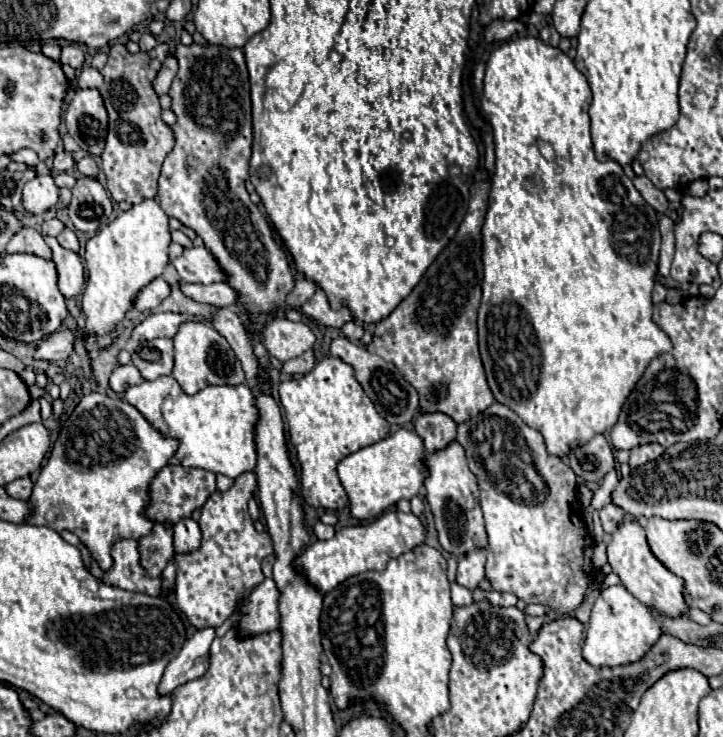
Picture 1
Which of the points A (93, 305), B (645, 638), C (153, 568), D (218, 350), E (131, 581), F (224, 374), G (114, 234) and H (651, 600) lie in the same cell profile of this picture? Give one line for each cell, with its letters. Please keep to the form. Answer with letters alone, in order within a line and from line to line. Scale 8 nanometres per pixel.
A G
B
C
D F
E
H

